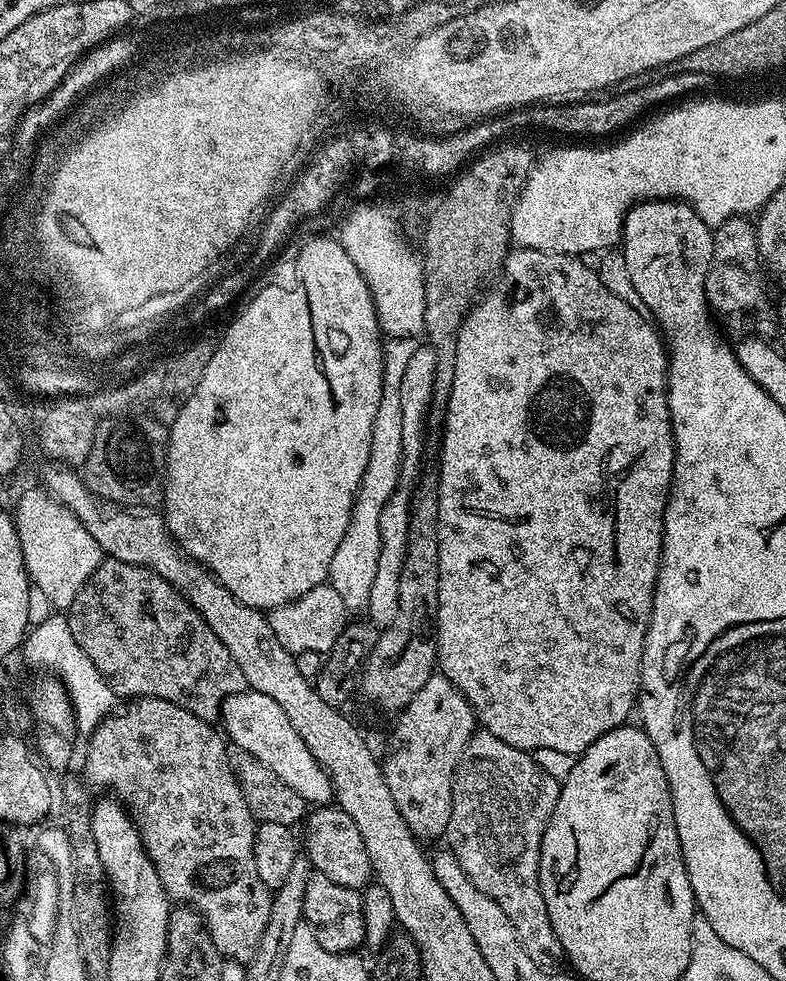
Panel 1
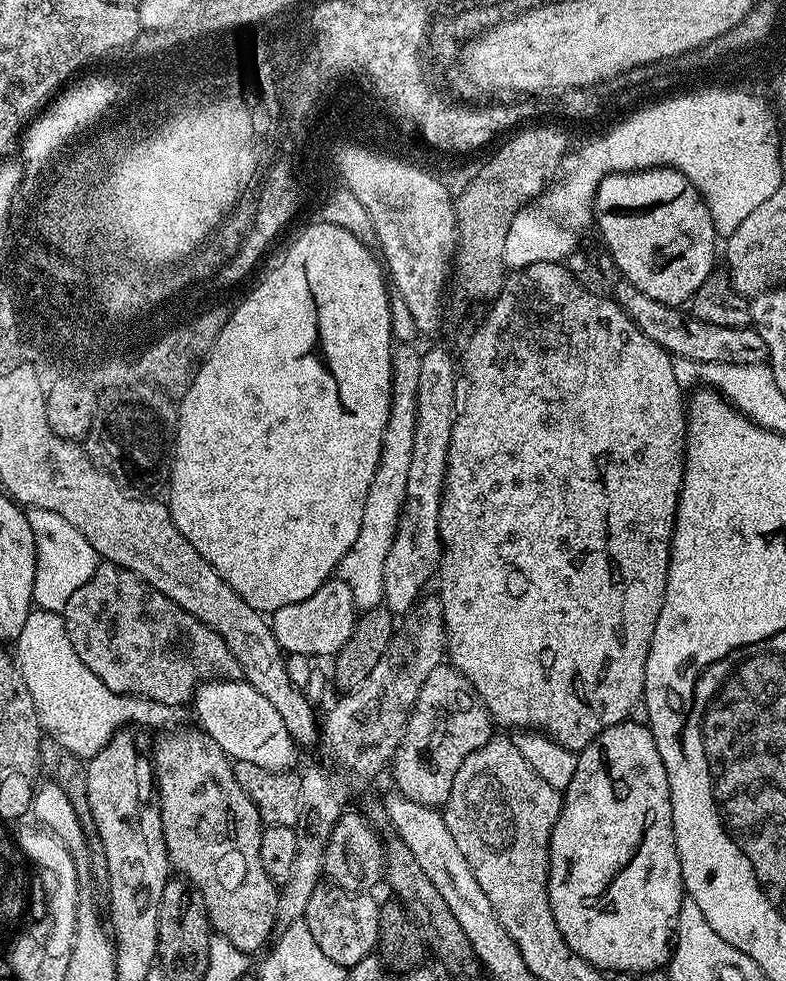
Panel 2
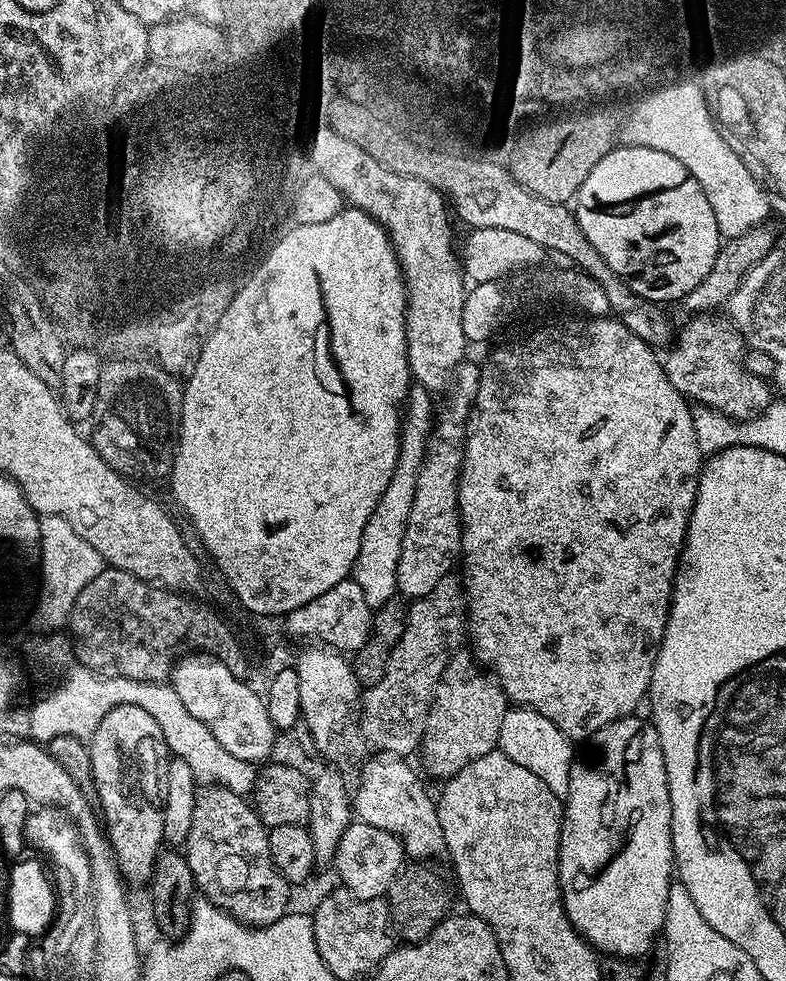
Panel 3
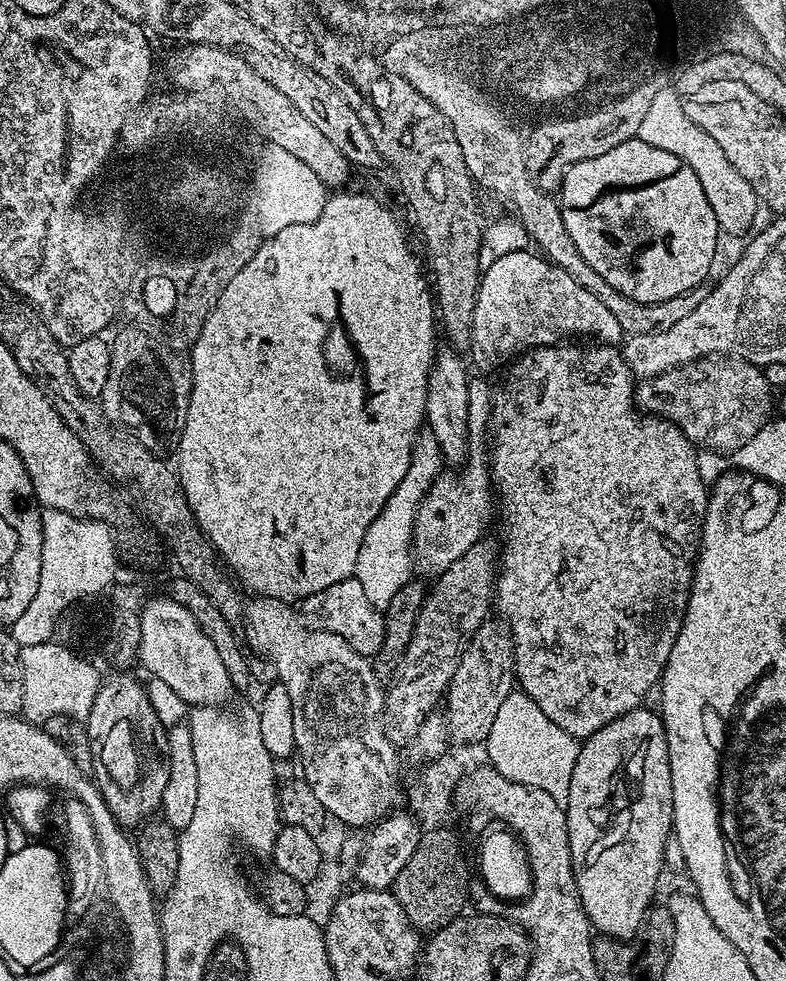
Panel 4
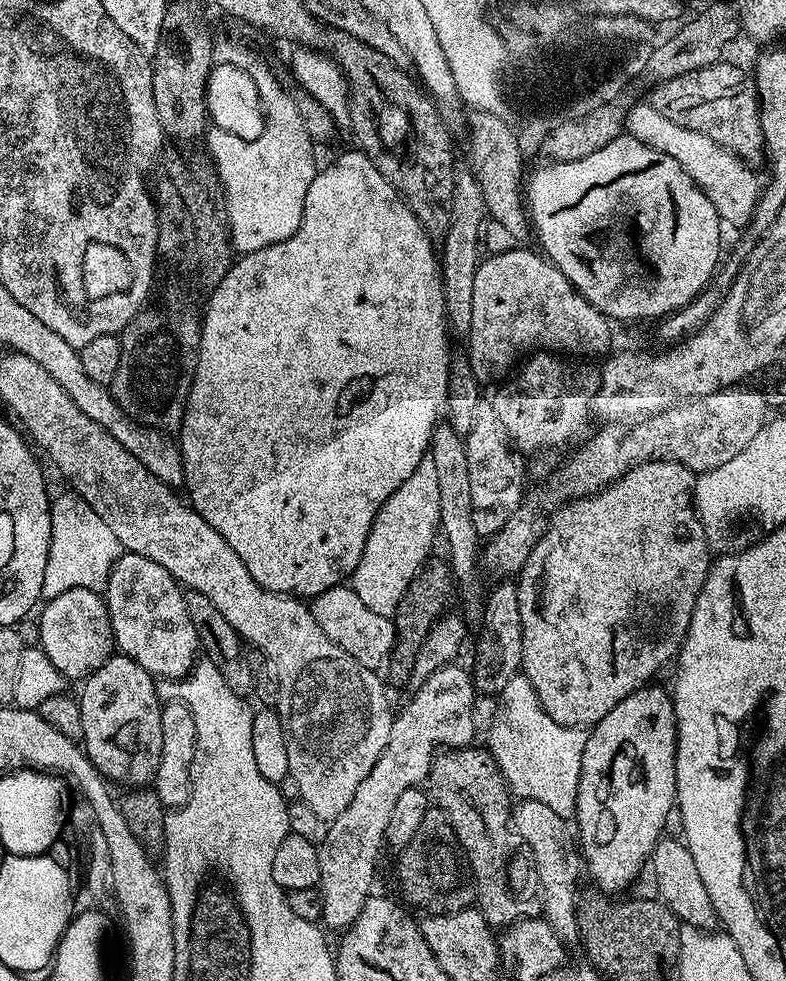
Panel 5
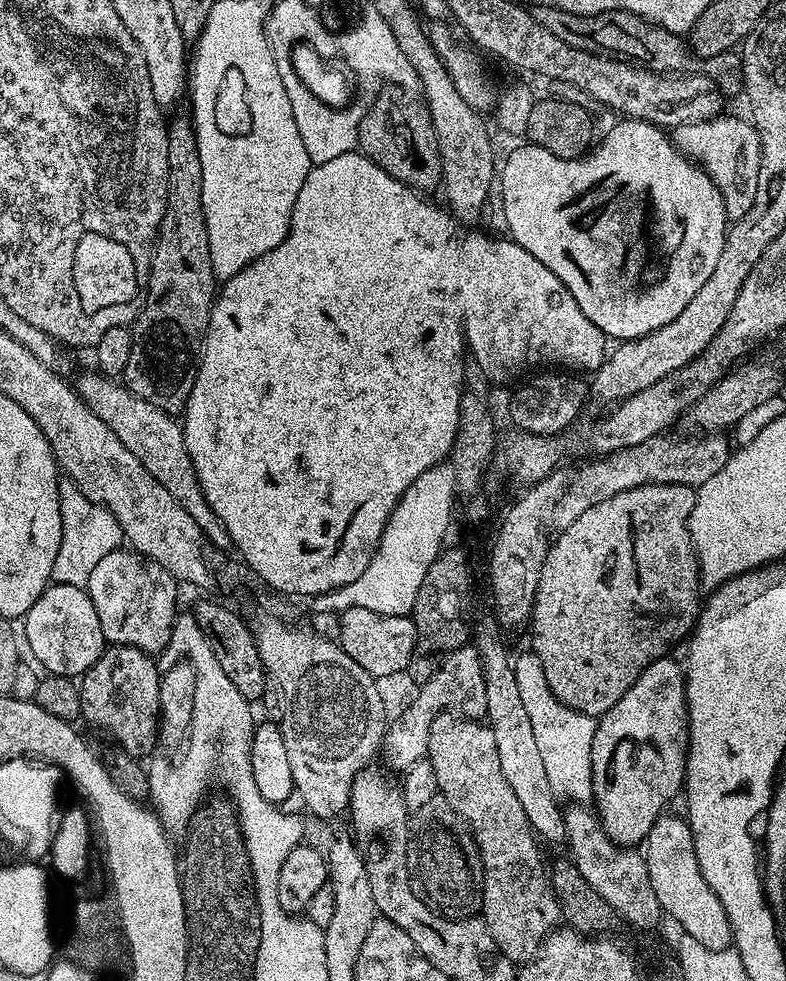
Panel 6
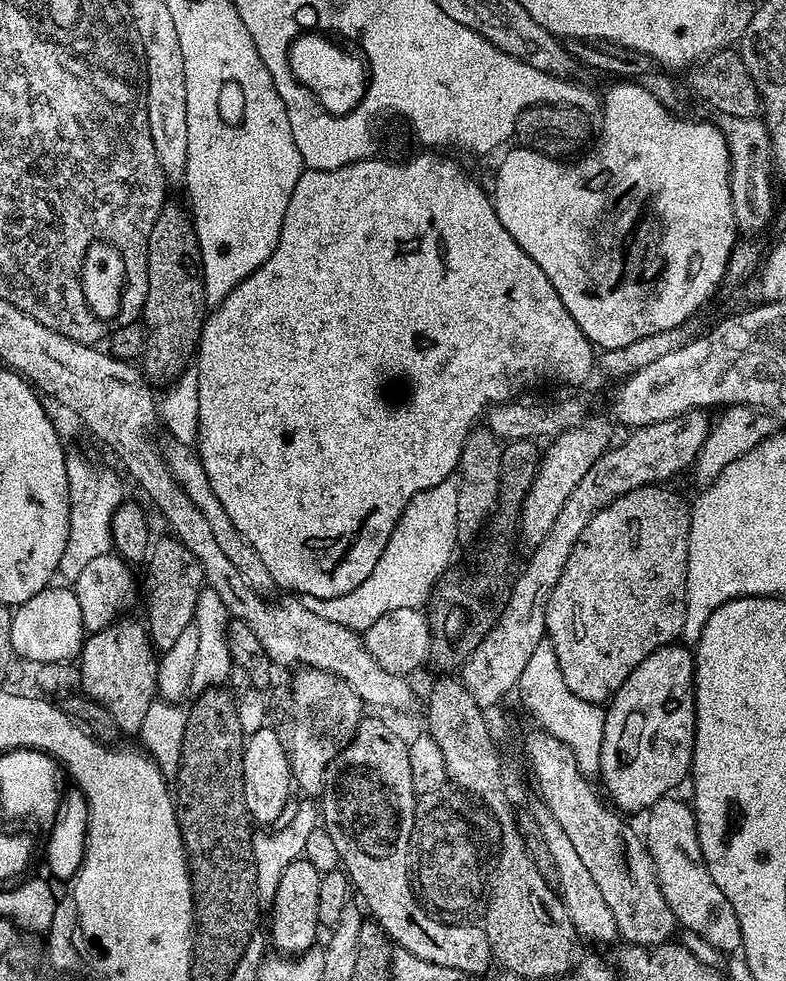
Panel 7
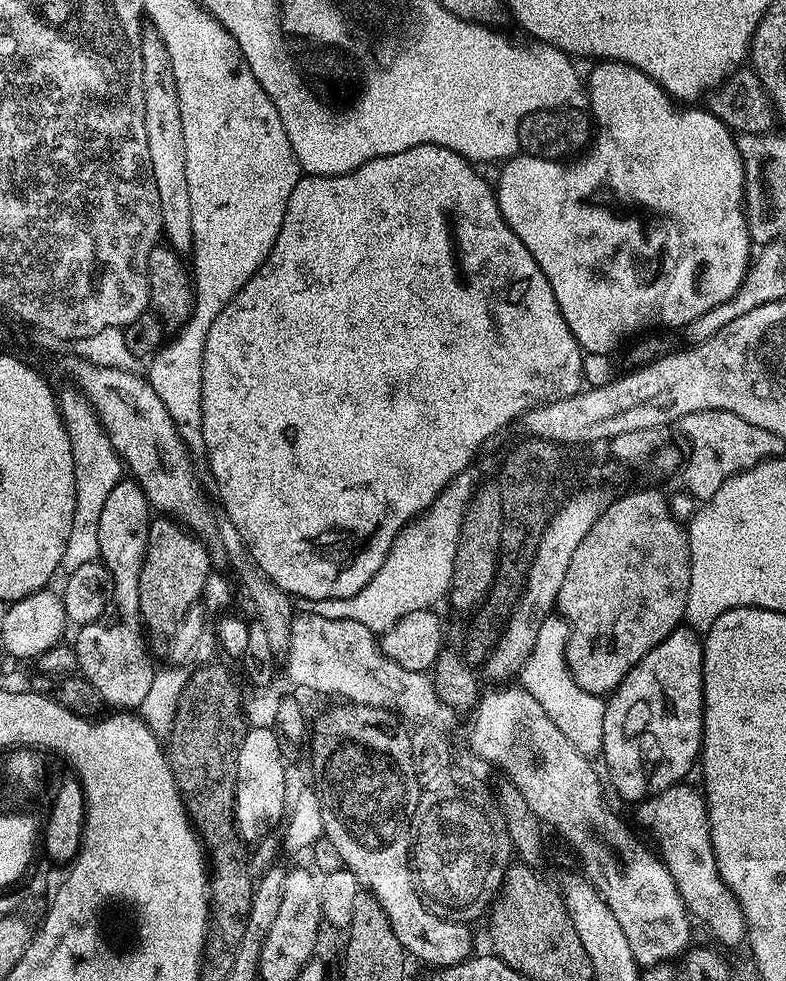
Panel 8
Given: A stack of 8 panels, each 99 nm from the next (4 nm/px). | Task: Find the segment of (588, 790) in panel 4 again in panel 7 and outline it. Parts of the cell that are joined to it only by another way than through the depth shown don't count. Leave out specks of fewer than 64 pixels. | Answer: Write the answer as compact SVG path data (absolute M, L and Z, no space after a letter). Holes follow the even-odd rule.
M680 642L659 648L646 662L638 662L634 674L622 682L622 686L607 701L604 713L604 737L602 738L602 762L599 779L604 780L603 791L607 799L621 813L650 809L660 799L667 797L678 786L692 766L692 751L696 737L696 662L691 647Z

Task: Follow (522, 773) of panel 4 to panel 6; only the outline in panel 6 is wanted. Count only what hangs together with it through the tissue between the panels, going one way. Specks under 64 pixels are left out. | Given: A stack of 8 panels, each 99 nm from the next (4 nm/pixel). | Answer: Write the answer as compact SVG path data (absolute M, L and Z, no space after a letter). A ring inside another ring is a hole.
M525 650L515 657L512 669L518 682L518 691L530 718L530 726L534 730L534 738L538 742L538 750L542 754L542 762L546 765L546 778L550 778L550 786L558 798L569 796L576 806L588 806L593 803L594 778L592 777L592 747L596 733L597 717L587 716L554 698L550 690L550 682L546 682L546 670L542 670L542 662L535 652Z

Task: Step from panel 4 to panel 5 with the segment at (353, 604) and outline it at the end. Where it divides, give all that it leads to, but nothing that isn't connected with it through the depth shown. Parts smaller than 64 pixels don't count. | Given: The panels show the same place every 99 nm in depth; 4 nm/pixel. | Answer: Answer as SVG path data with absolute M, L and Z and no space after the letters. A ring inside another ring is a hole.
M337 586L327 588L322 594L311 597L310 607L314 614L314 622L322 626L322 634L330 638L346 654L350 654L362 666L373 670L380 670L388 663L388 657L392 655L392 648L396 645L396 626L391 616L374 614L362 598L351 586Z

